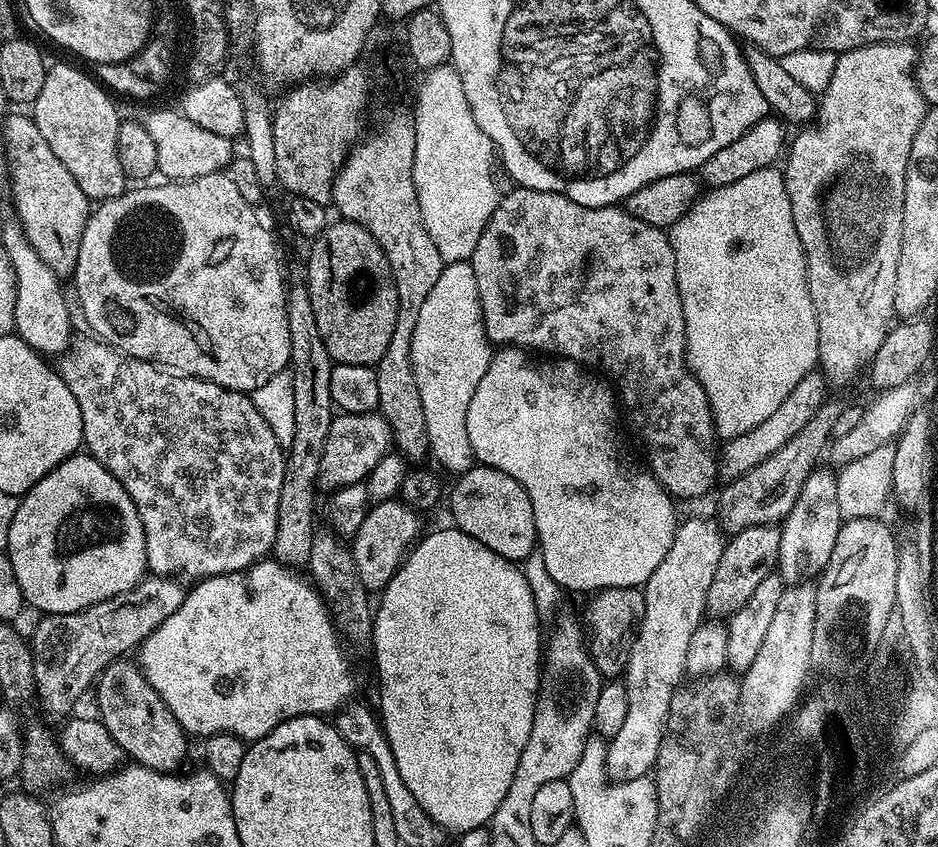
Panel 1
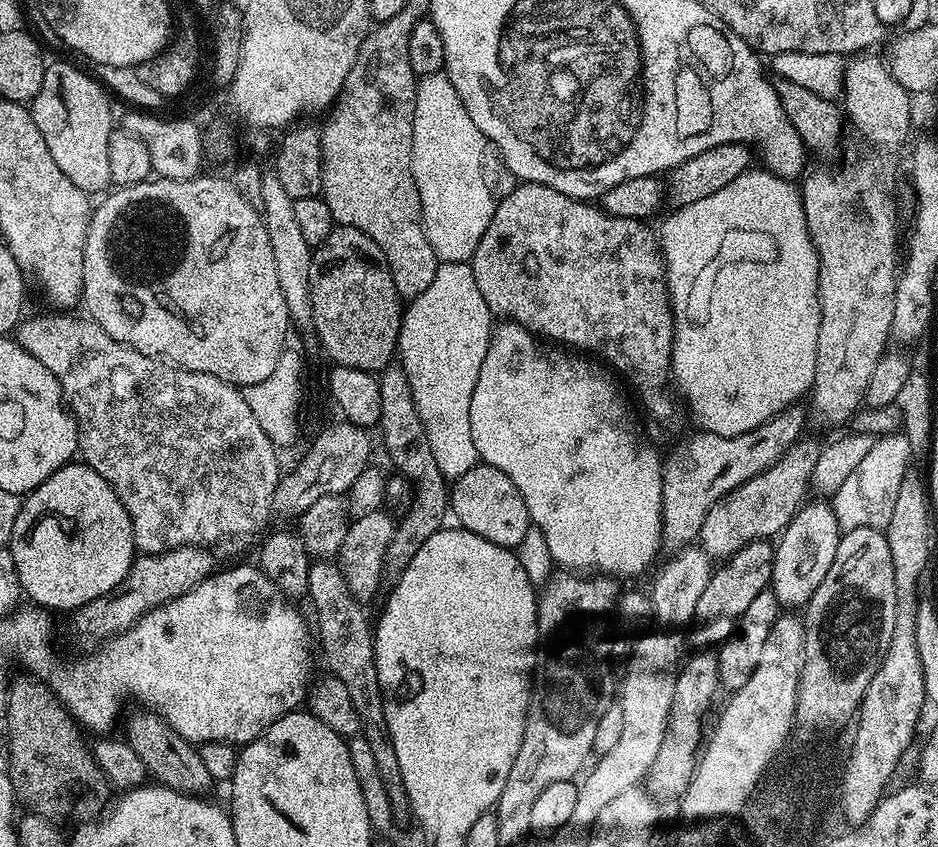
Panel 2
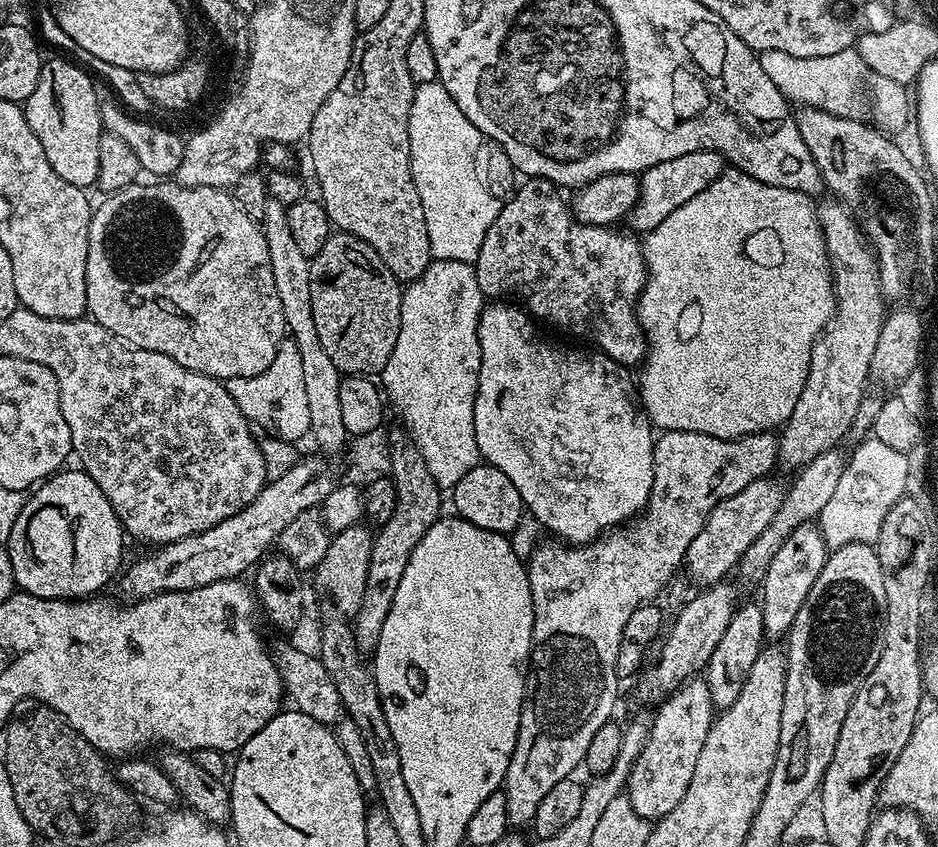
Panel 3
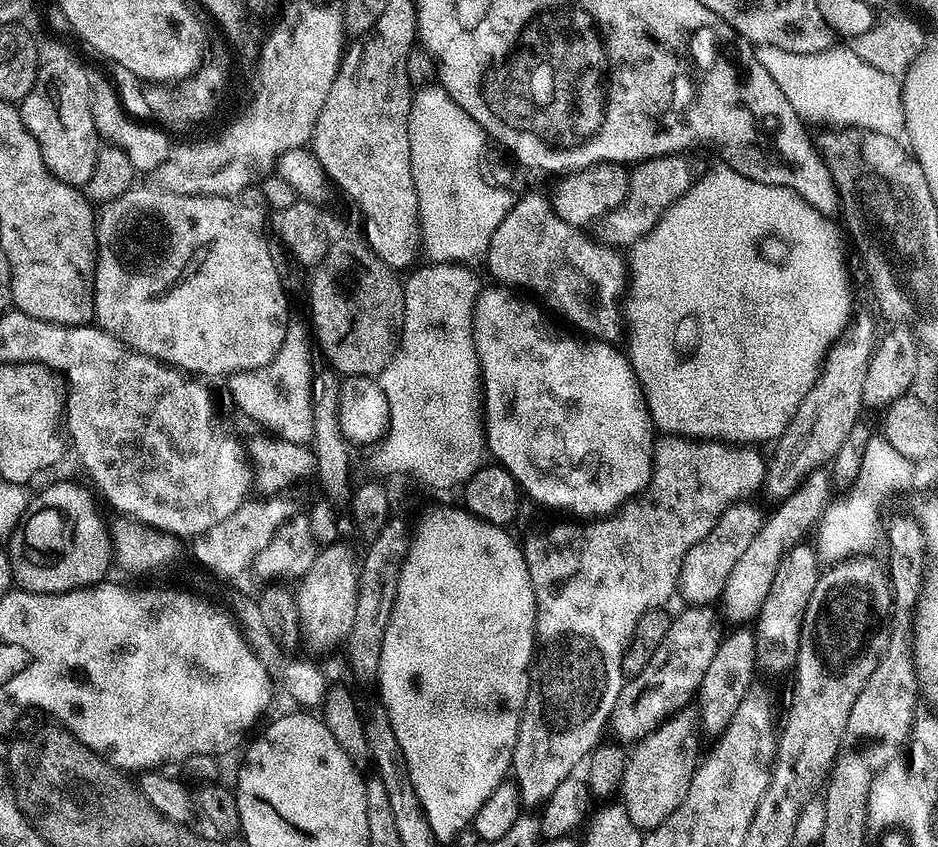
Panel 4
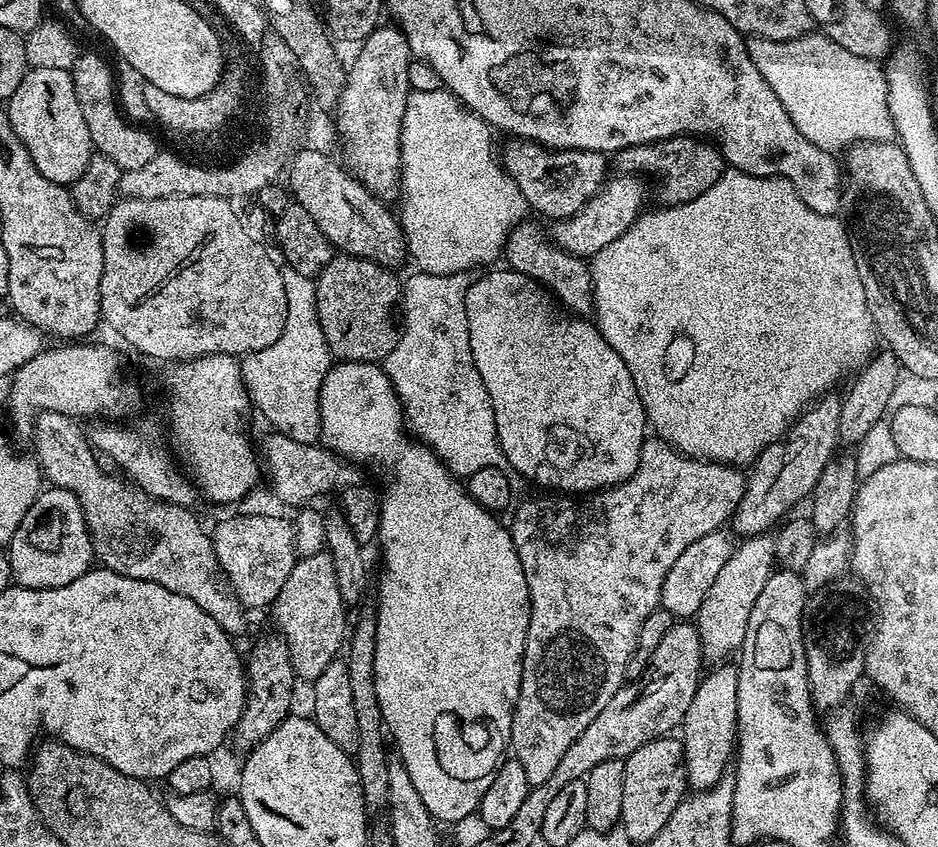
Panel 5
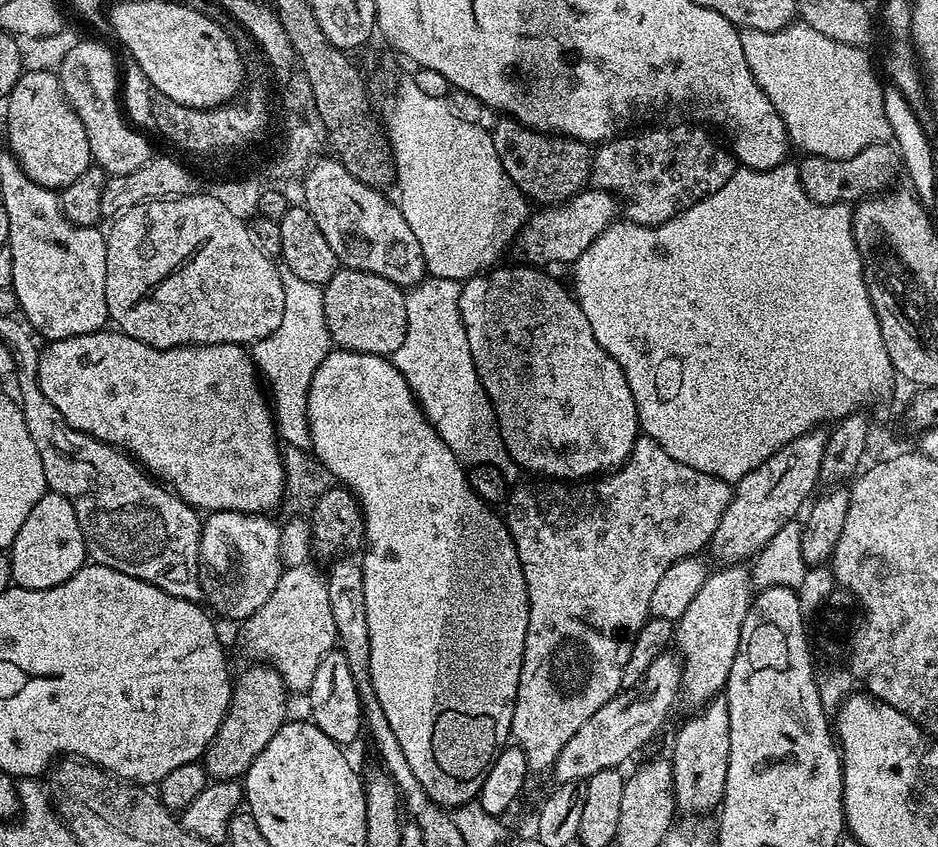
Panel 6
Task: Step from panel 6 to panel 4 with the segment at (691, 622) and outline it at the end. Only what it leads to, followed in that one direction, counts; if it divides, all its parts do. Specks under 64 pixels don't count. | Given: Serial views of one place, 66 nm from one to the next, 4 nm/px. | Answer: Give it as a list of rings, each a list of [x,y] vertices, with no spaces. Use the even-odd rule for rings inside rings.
[[[824,470],[812,472],[795,492],[775,505],[776,509],[769,516],[767,514],[763,517],[758,534],[754,534],[738,562],[734,562],[734,568],[730,570],[730,576],[724,582],[724,616],[732,626],[744,626],[755,621],[766,594],[770,594],[770,582],[774,582],[774,574],[778,570],[781,558],[789,548],[803,541],[800,539],[807,528],[812,530],[817,527],[820,516],[830,500],[828,492],[830,493],[829,473]]]

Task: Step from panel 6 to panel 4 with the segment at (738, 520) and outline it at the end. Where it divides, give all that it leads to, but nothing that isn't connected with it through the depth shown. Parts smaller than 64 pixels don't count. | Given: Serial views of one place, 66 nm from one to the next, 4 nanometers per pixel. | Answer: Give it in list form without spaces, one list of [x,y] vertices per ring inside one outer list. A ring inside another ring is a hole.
[[[868,324],[854,328],[851,329],[852,340],[841,339],[828,349],[820,377],[814,386],[810,386],[794,418],[790,418],[786,430],[775,441],[773,448],[776,449],[773,450],[772,457],[767,457],[762,492],[763,495],[773,496],[773,501],[785,500],[812,472],[821,471],[832,461],[838,450],[842,450],[842,442],[846,442],[853,425],[858,422],[858,412],[862,410],[862,378],[872,357],[874,336],[872,340],[872,328]]]

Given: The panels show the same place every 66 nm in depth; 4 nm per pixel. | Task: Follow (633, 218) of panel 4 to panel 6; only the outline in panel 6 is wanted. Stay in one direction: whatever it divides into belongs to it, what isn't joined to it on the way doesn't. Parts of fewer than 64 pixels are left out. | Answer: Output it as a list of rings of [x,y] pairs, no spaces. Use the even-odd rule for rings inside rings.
[[[595,186],[581,190],[562,204],[544,206],[536,212],[520,228],[516,236],[516,252],[521,261],[532,266],[548,266],[544,264],[575,264],[577,258],[614,223],[618,216],[618,200],[611,192]]]

